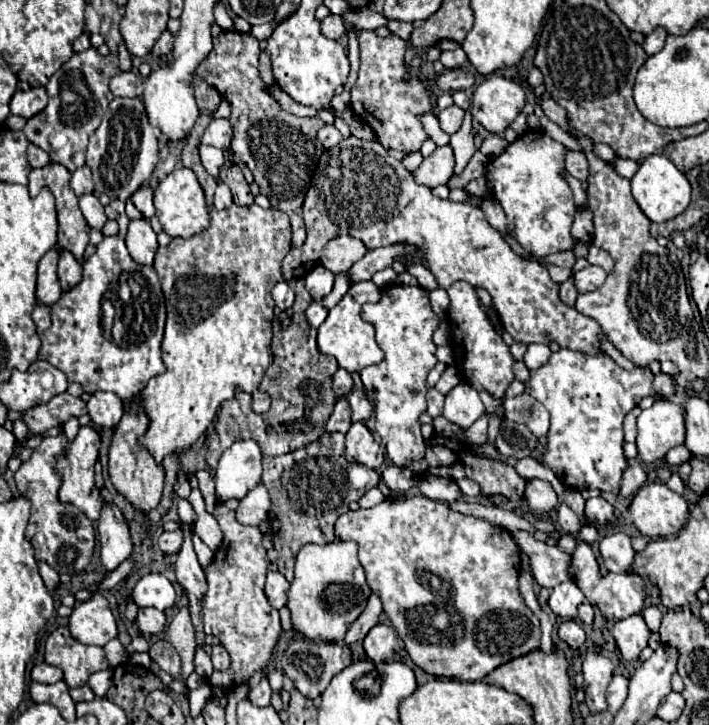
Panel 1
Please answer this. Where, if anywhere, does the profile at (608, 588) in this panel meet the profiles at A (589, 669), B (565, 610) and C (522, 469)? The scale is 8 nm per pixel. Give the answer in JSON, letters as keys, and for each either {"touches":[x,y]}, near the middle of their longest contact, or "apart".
{"A":"apart","B":{"touches":[580,588]},"C":"apart"}

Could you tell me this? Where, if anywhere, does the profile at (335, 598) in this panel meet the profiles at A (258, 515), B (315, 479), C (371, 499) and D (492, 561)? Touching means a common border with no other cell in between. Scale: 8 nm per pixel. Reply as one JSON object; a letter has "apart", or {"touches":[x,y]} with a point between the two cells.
{"A":"apart","B":{"touches":[300,549]},"C":"apart","D":{"touches":[358,560]}}

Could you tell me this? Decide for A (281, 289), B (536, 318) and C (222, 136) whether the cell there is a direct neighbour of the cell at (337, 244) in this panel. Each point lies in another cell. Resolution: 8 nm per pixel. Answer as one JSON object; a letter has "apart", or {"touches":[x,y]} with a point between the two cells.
{"A":"apart","B":{"touches":[337,236]},"C":"apart"}

